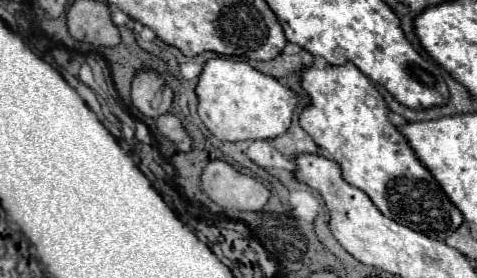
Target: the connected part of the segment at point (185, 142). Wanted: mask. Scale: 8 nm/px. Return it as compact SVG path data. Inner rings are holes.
M165 114L165 116L159 116L157 118L157 128L159 132L169 138L177 150L183 150L183 152L189 152L193 148L193 138L191 134L187 132L187 128L183 126L181 118L175 116L175 114Z

